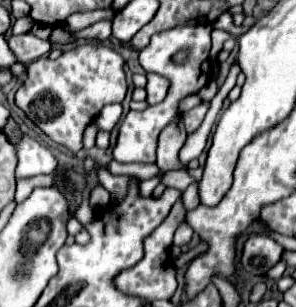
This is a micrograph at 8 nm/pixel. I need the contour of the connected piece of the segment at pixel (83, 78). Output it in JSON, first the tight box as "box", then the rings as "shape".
{"box":[16,42,126,152],"shape":[[[82,42],[66,52],[62,52],[56,60],[40,58],[28,66],[28,78],[16,92],[16,106],[24,110],[24,114],[56,144],[66,146],[70,152],[82,150],[82,134],[86,126],[96,118],[96,114],[114,102],[122,102],[126,96],[126,72],[124,72],[124,58],[114,52],[112,48],[104,46],[102,42]]]}

